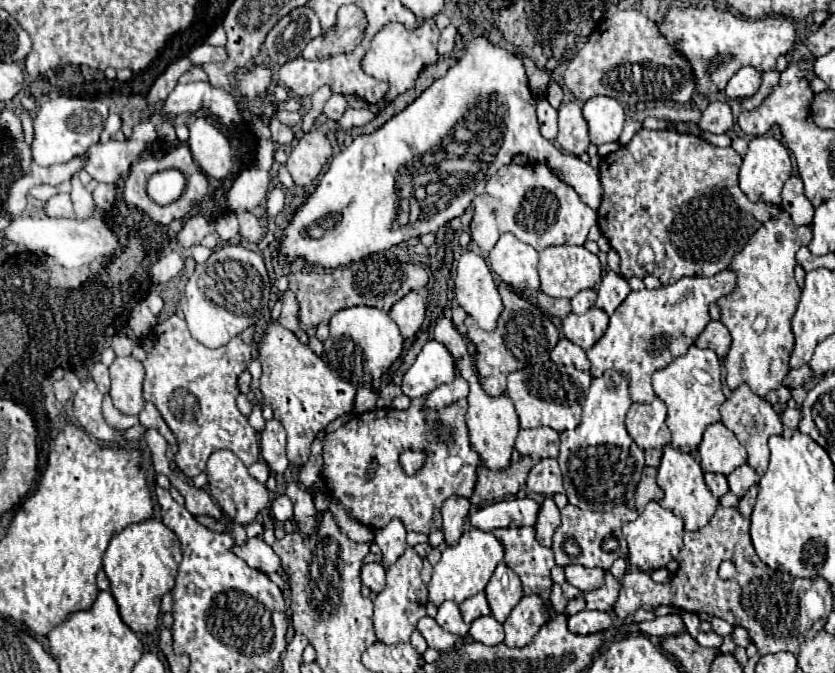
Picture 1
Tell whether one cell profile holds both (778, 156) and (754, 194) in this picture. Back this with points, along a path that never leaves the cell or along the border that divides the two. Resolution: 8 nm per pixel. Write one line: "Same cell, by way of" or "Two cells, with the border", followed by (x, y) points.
Same cell, by way of (757, 170)

